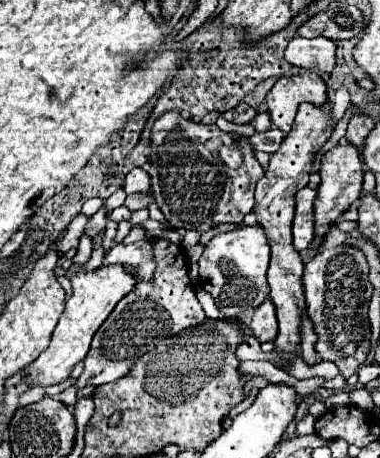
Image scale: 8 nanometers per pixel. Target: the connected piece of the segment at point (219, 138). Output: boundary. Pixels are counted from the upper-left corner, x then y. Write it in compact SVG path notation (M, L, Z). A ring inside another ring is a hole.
M178 109L162 113L152 127L152 155L150 155L150 181L156 205L166 221L176 229L208 231L220 223L242 223L244 215L254 207L254 189L264 169L254 157L254 147L246 137L234 137L220 131L216 125L194 123L184 119ZM222 143L238 143L244 153L244 163L238 169L228 169L218 157Z

